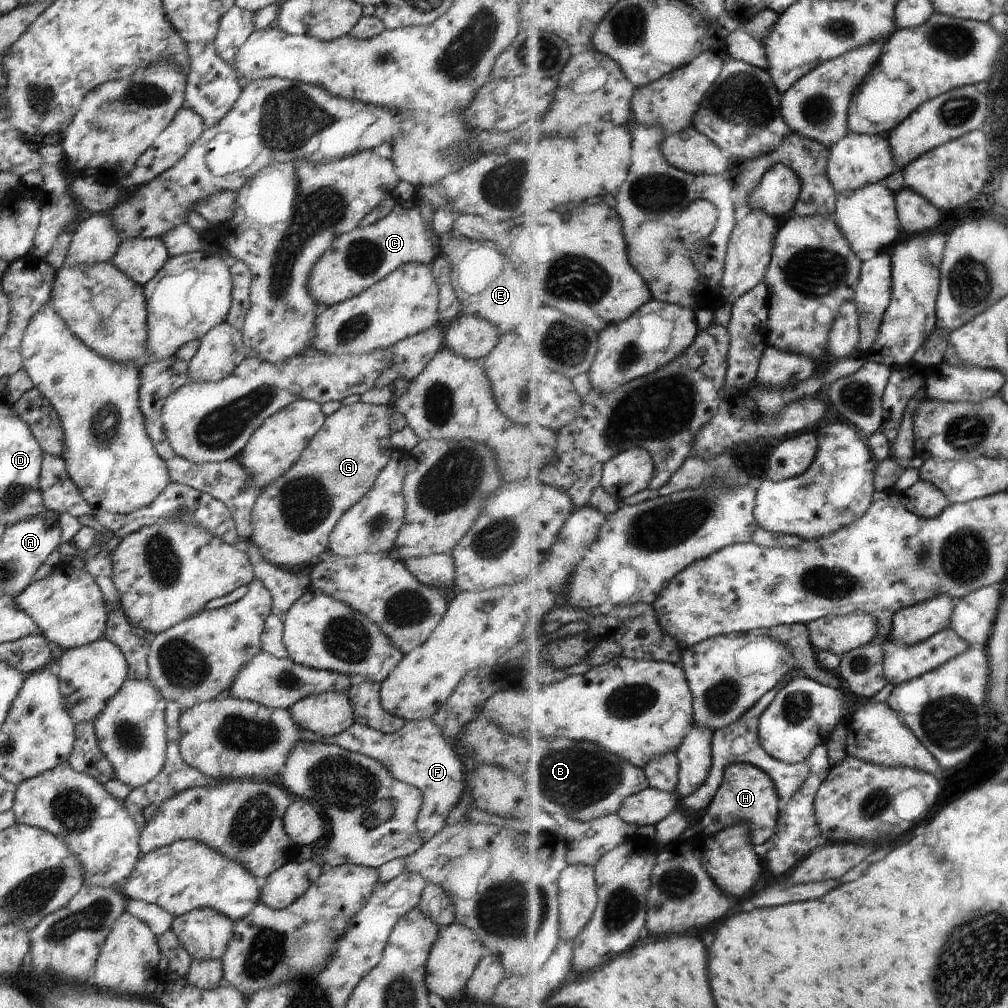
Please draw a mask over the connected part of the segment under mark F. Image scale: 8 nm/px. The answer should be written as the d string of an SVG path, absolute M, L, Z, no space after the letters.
M431 719L406 721L396 732L383 733L356 722L350 729L333 737L314 736L312 742L336 745L380 761L399 781L416 787L421 792L421 807L415 825L422 844L430 840L447 825L448 815L460 800L464 781L464 765Z

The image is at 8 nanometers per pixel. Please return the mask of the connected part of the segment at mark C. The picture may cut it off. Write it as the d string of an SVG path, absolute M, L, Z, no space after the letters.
M398 201L393 206L392 212L388 216L382 217L378 222L365 227L356 227L352 232L347 232L337 236L342 240L342 248L332 248L322 253L322 256L314 263L310 269L307 280L307 289L314 301L325 304L327 307L340 304L350 297L355 297L365 288L380 282L399 266L406 263L417 262L430 265L431 262L440 254L440 247L434 247L430 238L435 234L432 224L428 224L422 218L418 208L407 208L404 203Z

